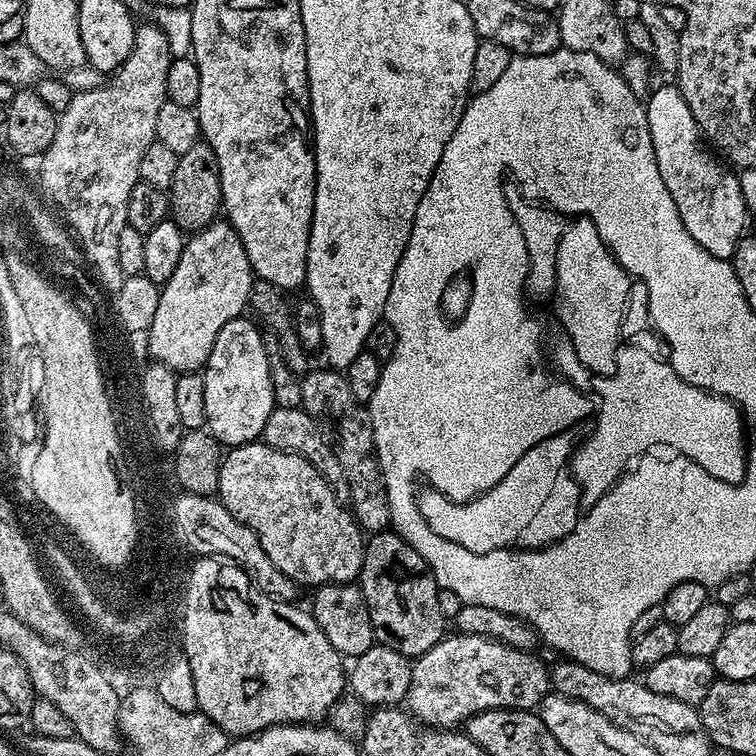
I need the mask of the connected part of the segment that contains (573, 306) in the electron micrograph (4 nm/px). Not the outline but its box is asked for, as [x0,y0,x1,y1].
[556,217,631,377]

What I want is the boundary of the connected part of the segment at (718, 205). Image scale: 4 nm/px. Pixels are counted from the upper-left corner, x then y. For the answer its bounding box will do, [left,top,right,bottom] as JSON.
[646,82,749,260]

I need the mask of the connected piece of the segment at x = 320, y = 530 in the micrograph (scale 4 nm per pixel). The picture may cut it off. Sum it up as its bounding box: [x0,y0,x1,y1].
[218,442,366,586]

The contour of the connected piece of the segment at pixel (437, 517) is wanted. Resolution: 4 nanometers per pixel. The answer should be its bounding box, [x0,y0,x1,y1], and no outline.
[416,427,582,552]

